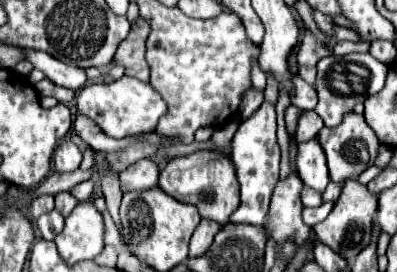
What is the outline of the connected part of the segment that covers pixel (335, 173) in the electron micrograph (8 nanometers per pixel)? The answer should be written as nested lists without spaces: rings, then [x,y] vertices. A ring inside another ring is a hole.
[[[350,112],[344,114],[342,122],[336,128],[322,128],[320,134],[320,144],[324,146],[324,154],[328,158],[328,168],[330,168],[330,178],[334,182],[344,184],[348,178],[358,178],[368,166],[372,166],[372,158],[376,158],[376,148],[380,142],[376,142],[376,134],[372,134],[372,128],[366,124],[362,114]]]

